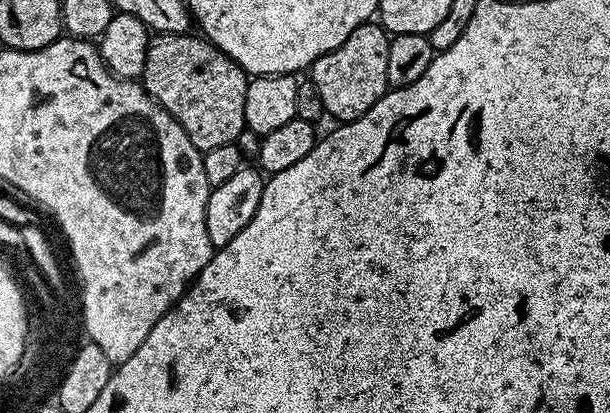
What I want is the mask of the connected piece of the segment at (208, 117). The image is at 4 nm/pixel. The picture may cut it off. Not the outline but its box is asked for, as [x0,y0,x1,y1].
[142,34,247,154]

